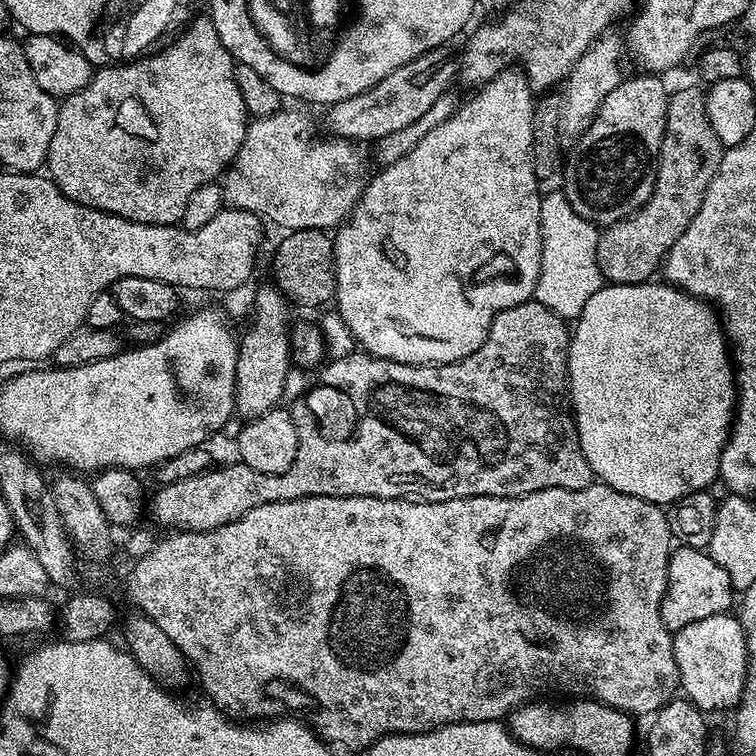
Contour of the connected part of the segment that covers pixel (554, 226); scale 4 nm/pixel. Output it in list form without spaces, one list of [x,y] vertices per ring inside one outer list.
[[[545,191],[540,197],[540,229],[542,230],[542,262],[534,285],[534,299],[554,310],[565,321],[575,321],[582,314],[586,302],[598,294],[606,281],[598,266],[598,238],[601,229],[574,214],[574,206],[563,191]]]

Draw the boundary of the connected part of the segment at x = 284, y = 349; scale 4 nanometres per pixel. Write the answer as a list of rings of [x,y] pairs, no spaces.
[[[272,282],[262,285],[252,300],[252,325],[238,344],[240,353],[236,367],[235,415],[241,416],[241,421],[247,422],[266,414],[283,401],[280,399],[285,399],[284,387],[294,364],[290,341],[290,325],[293,320],[288,308],[290,301]]]

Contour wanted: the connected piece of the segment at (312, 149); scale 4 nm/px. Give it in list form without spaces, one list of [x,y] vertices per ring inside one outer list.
[[[281,110],[266,118],[253,119],[238,154],[222,177],[223,203],[261,218],[269,216],[283,230],[335,229],[351,216],[352,207],[364,193],[364,152],[359,143],[339,138],[327,139],[316,136],[316,128],[304,112]]]

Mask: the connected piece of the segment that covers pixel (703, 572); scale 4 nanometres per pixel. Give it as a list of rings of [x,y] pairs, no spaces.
[[[673,547],[672,556],[668,559],[668,585],[662,598],[662,622],[666,622],[669,632],[675,634],[682,626],[698,622],[702,618],[723,616],[733,607],[734,589],[730,576],[714,558],[703,548]]]

